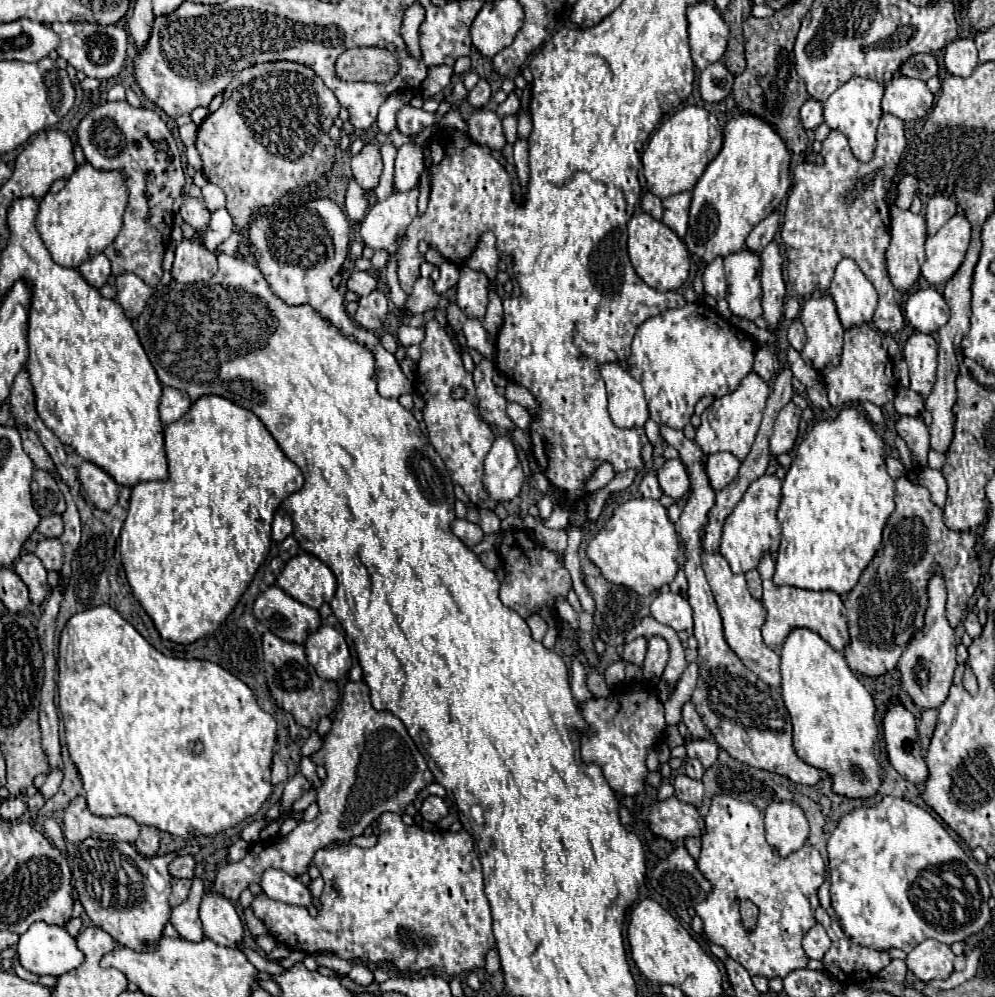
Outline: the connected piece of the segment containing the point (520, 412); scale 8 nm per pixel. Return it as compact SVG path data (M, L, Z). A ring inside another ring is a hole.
M507 402L507 416L511 418L511 422L515 426L519 426L523 432L527 432L527 426L531 424L531 416L523 406L519 406L517 402Z

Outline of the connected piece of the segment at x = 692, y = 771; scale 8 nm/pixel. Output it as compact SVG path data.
M687 758L685 760L685 772L687 772L689 778L693 778L693 780L701 780L705 768L703 768L703 764L701 764L697 758Z

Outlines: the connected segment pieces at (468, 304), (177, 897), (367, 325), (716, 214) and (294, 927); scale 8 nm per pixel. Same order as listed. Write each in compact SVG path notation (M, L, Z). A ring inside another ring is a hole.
M461 270L459 282L457 282L457 306L469 316L483 320L487 310L487 276L477 270Z
M175 880L175 882L173 882L173 892L171 892L169 904L171 904L171 906L181 904L181 902L187 898L189 888L191 888L191 880Z
M379 290L371 292L367 298L359 298L359 308L355 314L355 322L365 330L377 332L387 316L387 296Z
M739 114L727 122L723 140L725 142L721 152L707 166L697 186L693 188L693 200L689 208L689 228L685 234L685 246L689 254L697 256L703 264L711 264L717 256L729 256L733 252L743 250L747 234L779 206L791 186L789 152L785 148L785 142L779 138L779 134L775 134L775 130L771 130L771 126L767 126L767 122L751 114Z
M393 812L381 814L378 822L381 834L379 834L379 840L377 840L377 844L373 848L359 848L359 846L353 846L353 844L345 842L345 844L339 844L339 846L321 848L319 852L316 852L313 864L319 868L325 881L320 901L321 910L319 910L317 918L311 918L305 908L275 902L275 900L267 898L265 894L255 896L255 900L251 904L255 916L261 918L267 924L267 928L271 930L271 936L275 936L279 942L287 944L291 950L303 950L307 954L333 952L343 960L355 960L357 958L361 962L393 962L399 970L409 970L409 972L419 972L419 970L425 970L425 968L441 968L441 972L447 974L447 976L457 976L457 974L463 974L463 972L471 972L475 968L477 970L485 968L485 954L495 946L495 938L493 938L493 932L491 932L491 910L489 910L489 902L487 902L485 892L483 892L481 862L479 862L479 858L475 854L475 848L473 848L473 836L467 830L431 832L431 830L423 830L423 828L419 828L415 824L407 826L407 824L403 824L401 816L393 814ZM333 886L339 886L339 892L335 892Z

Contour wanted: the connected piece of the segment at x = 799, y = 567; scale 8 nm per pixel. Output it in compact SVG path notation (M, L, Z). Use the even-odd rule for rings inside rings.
M845 408L835 420L823 420L813 426L797 448L795 460L783 480L783 500L777 518L783 528L777 552L773 582L777 586L797 586L807 590L831 590L847 594L859 580L861 572L881 548L883 528L895 510L895 482L885 470L883 440L873 426L855 410Z

